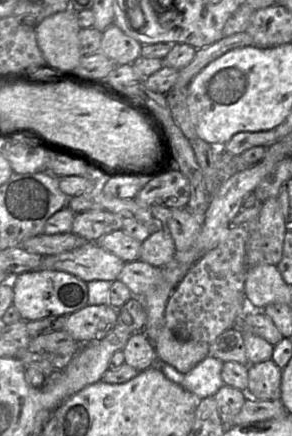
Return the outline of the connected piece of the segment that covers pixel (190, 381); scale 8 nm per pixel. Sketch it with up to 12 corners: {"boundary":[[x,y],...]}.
{"boundary":[[207,356],[188,373],[158,362],[169,380],[198,399],[224,385],[224,362]]}

